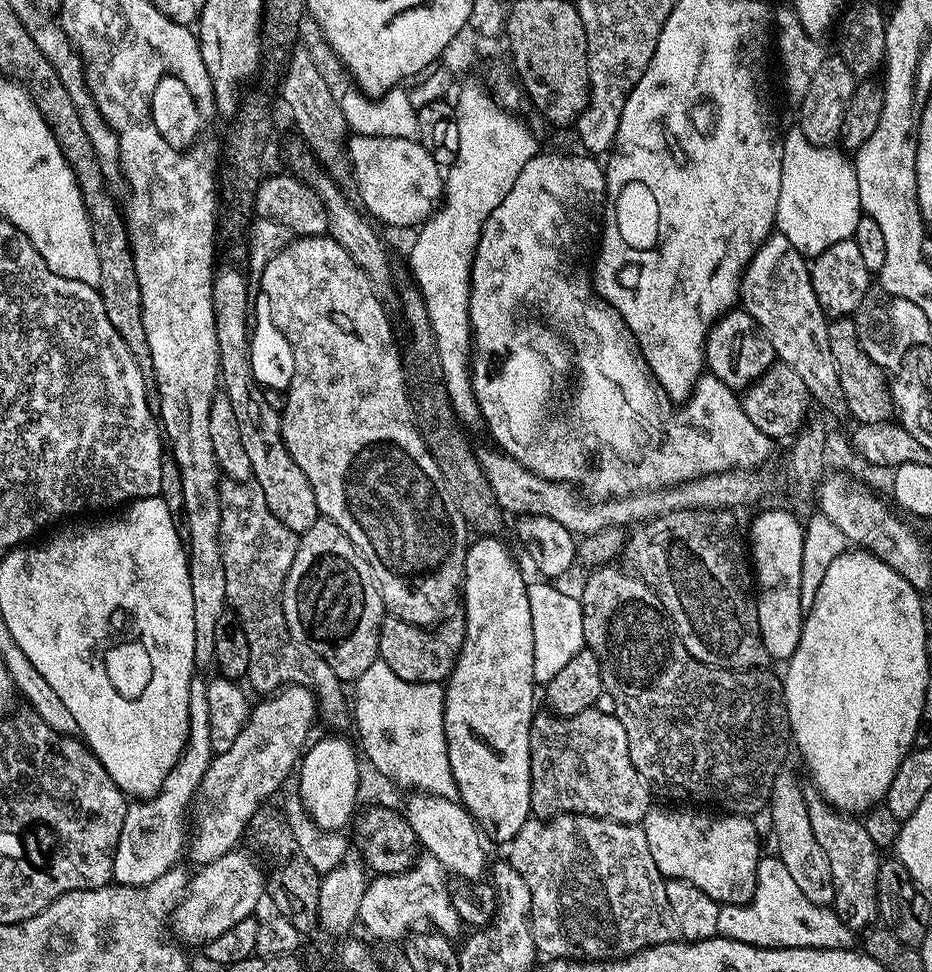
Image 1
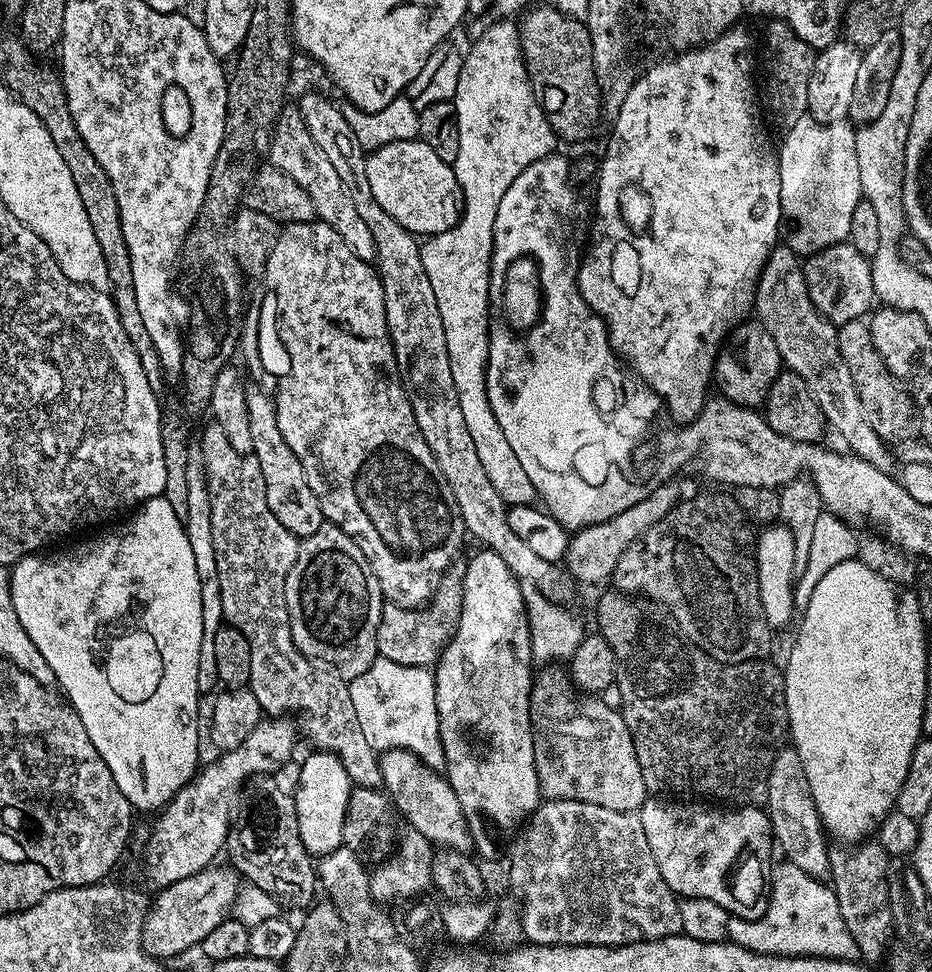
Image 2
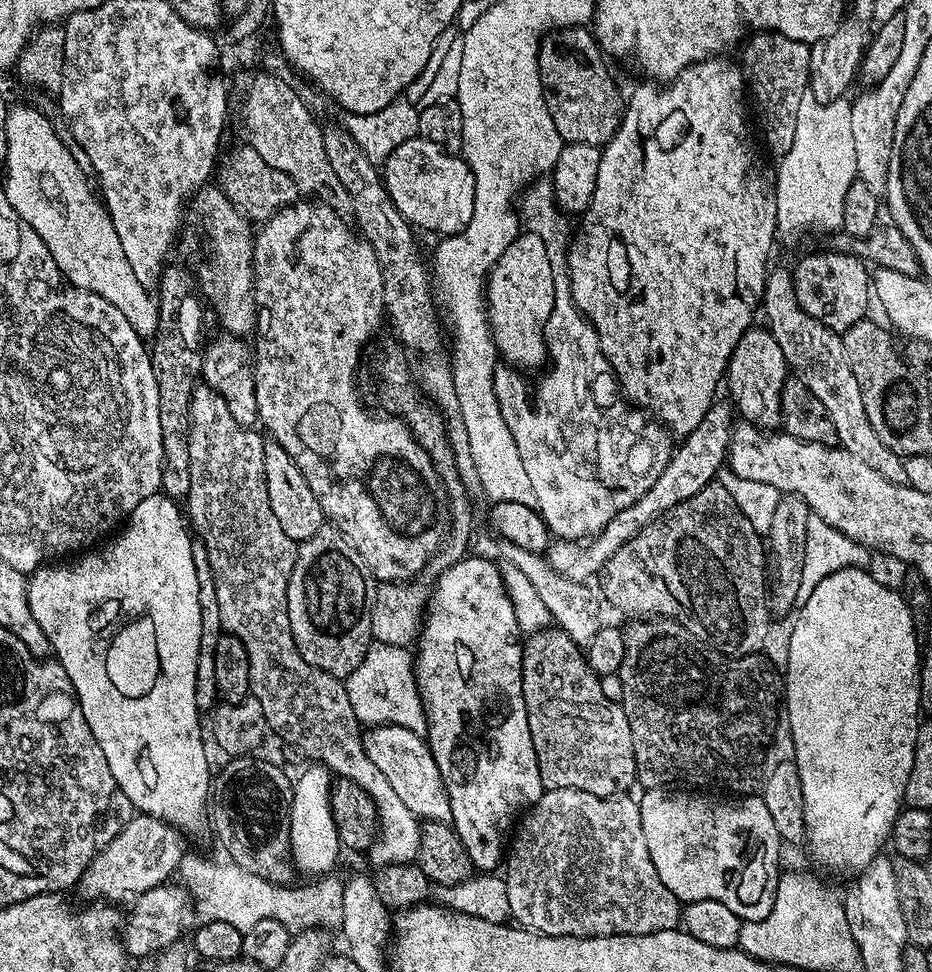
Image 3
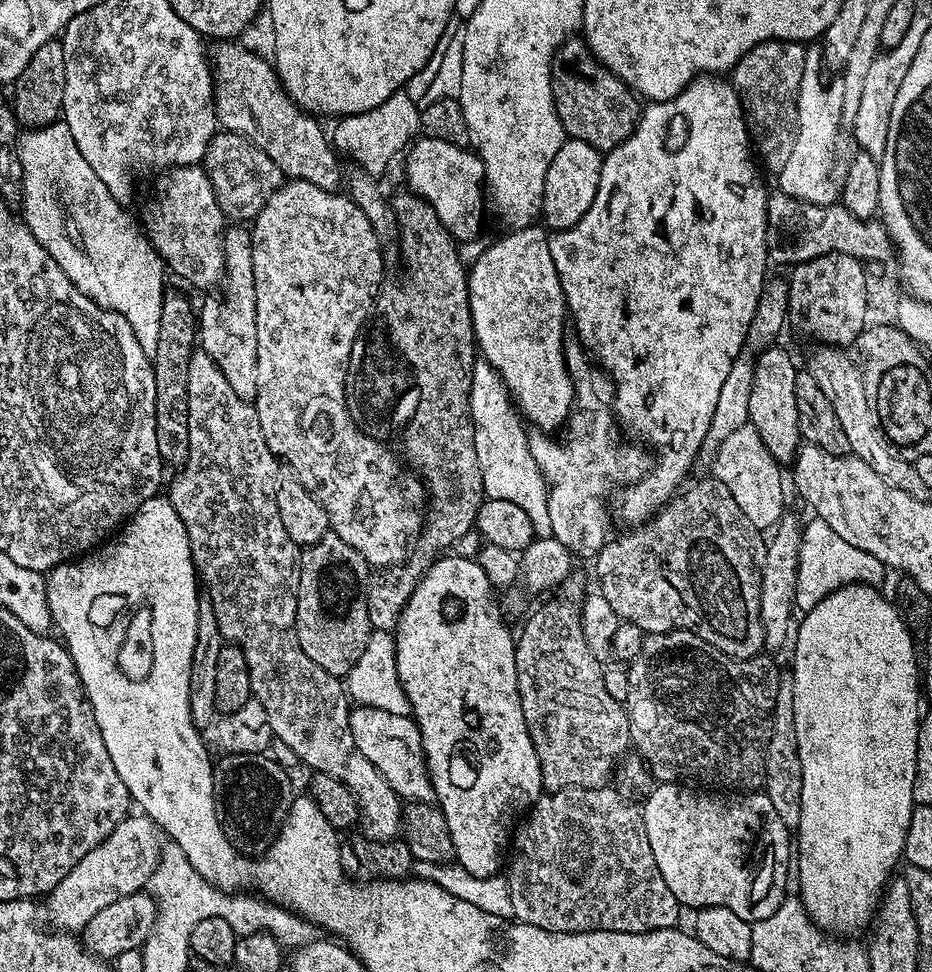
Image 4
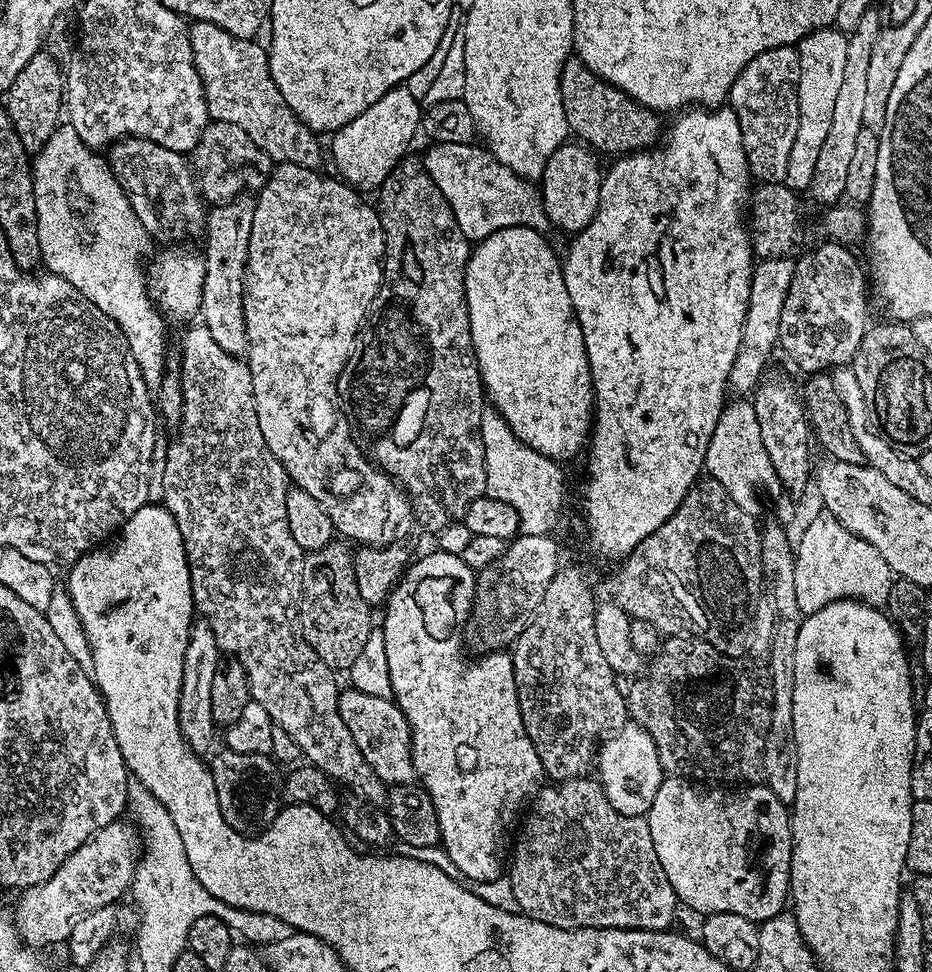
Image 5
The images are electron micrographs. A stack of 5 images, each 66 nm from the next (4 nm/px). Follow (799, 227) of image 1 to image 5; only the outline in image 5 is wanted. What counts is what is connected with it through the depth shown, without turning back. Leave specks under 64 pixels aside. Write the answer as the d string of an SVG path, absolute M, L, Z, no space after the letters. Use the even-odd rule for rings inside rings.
M829 26L811 32L798 45L801 58L801 81L798 82L800 125L794 150L790 150L790 167L786 170L786 183L793 190L807 190L812 185L814 168L818 166L818 152L822 150L822 142L826 142L826 134L830 134L830 118L834 114L834 102L845 73L847 44L848 36L839 28Z

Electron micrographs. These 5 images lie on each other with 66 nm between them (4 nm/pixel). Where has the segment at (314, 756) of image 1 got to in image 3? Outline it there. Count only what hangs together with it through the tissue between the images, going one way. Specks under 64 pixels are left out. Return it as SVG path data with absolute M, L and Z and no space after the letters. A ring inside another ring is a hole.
M313 763L292 785L290 806L290 846L293 865L301 873L328 874L336 864L336 855L342 852L339 836L332 825L331 798L334 777L323 764Z

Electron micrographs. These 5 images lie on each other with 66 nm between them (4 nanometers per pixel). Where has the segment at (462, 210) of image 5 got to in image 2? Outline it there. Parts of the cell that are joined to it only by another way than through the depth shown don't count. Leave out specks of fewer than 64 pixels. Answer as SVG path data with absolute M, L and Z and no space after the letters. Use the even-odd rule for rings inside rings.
M424 140L390 142L369 151L365 164L375 201L415 237L437 236L460 221L462 197L456 169L442 162L442 158L438 158Z

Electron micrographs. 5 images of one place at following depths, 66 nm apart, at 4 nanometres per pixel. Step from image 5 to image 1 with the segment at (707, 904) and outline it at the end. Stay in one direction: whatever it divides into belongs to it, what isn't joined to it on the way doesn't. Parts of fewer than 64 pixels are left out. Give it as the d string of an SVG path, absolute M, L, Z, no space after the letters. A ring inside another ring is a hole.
M680 808L648 809L642 821L654 866L668 880L690 882L710 894L717 904L746 904L756 888L756 867L762 855L760 836L753 821L735 814L713 814L708 810L683 812Z

